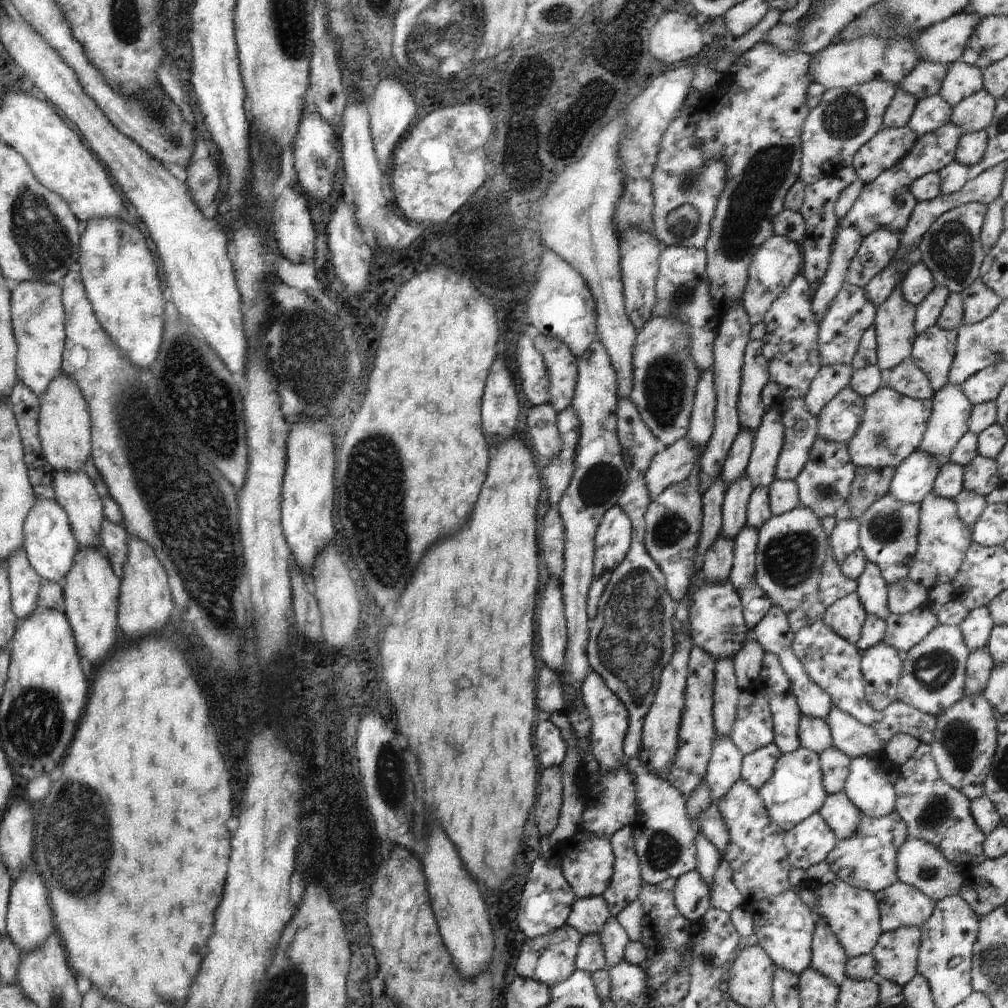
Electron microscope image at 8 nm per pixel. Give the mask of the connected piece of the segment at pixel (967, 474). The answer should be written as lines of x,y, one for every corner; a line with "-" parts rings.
976,455
970,464
964,466
964,470
964,491
985,497
1001,484
995,458

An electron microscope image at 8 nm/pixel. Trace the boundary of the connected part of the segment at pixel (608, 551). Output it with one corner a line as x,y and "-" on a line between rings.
618,505
602,515
594,541
592,582
588,592
587,615
590,620
598,614
602,592
610,576
624,560
631,545
632,522

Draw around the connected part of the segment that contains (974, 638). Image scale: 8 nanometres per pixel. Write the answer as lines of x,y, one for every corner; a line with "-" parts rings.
975,608
969,611
968,616
959,627
964,637
964,644
971,653
987,646
994,622
992,622
988,608

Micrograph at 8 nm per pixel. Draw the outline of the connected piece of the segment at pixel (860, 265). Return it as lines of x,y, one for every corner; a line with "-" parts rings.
884,228
865,236
856,256
850,259
850,266
846,270
846,283
864,288
890,264
898,251
900,241
900,234

